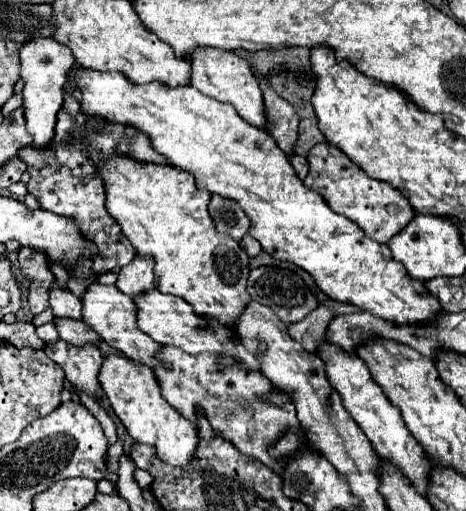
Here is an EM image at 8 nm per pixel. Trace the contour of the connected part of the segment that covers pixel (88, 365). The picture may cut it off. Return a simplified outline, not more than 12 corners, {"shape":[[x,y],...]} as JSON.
{"shape":[[58,339],[44,345],[66,379],[94,399],[100,397],[102,353]]}

